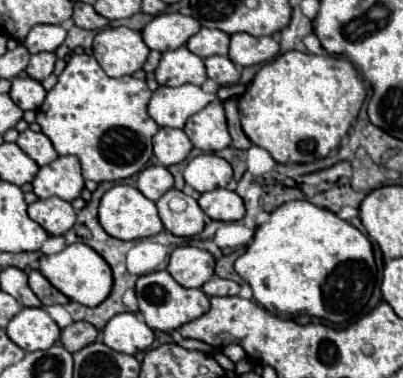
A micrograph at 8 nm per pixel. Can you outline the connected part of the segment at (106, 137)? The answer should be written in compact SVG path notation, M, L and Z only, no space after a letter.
M73 54L61 72L55 88L47 92L43 106L37 110L35 122L41 126L41 132L51 138L59 156L77 156L83 168L83 178L95 182L113 182L129 178L145 168L153 150L151 138L159 130L157 122L147 114L147 104L151 98L151 90L145 80L137 80L133 76L109 78L97 60L89 54Z

